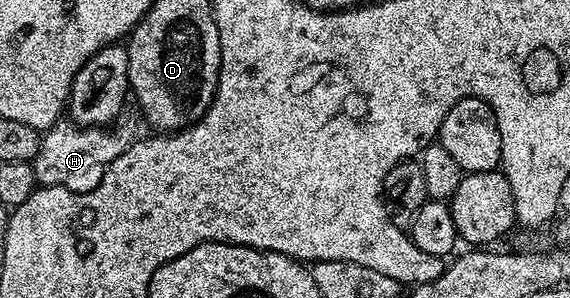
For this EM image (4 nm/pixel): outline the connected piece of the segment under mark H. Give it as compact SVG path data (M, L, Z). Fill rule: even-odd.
M68 119L57 121L41 136L38 155L30 162L37 186L49 189L57 185L72 193L85 193L98 187L108 165L132 146L134 134L131 127L120 124L111 127L81 127Z

